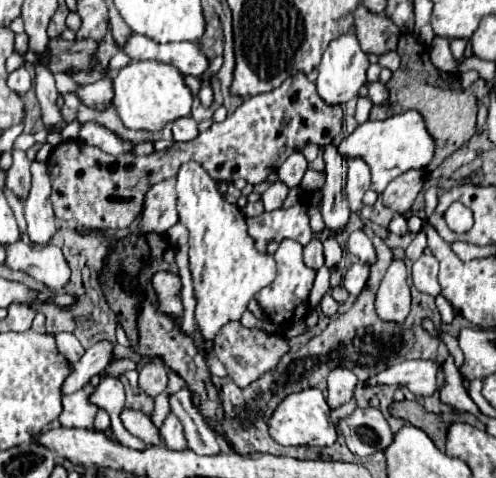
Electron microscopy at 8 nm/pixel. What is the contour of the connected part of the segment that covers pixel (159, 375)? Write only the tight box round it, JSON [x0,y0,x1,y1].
[139,362,167,396]

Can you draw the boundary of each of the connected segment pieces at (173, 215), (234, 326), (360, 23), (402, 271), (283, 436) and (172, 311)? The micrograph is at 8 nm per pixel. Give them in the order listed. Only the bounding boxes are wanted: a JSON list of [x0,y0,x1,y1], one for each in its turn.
[[139,178,179,234],[215,322,289,388],[355,6,401,56],[375,260,409,322],[267,388,337,446],[153,272,183,322]]

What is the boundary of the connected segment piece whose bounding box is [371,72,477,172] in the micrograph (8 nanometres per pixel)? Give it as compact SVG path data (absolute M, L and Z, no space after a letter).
M395 72L395 76L391 78L391 82L387 84L391 98L389 98L389 106L373 106L371 110L371 118L373 120L385 120L389 116L395 114L403 114L407 110L417 110L427 126L427 132L433 136L435 140L435 156L433 160L427 164L429 172L433 172L447 156L451 156L455 150L459 150L463 144L467 144L471 140L471 136L475 134L475 120L477 120L477 98L473 90L449 90L449 88L435 88L423 80L411 80L411 82L401 82L399 72Z

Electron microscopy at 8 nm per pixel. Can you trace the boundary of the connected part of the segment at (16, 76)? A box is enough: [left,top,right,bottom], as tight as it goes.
[7,68,31,96]

